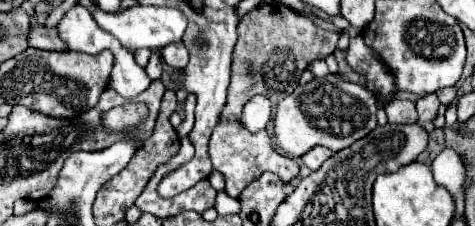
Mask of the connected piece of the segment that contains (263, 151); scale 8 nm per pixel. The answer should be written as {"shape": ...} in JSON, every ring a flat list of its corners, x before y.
{"shape":[[222,120,214,128,212,138,210,138,210,160,214,164,214,170,218,170,226,178,226,194,236,200,240,198,244,186,248,186,256,178,260,178,260,174,264,174,264,172,276,174,284,184,292,182,300,172,300,166,294,158,280,156,280,152,274,150,274,142,268,132,258,132,258,134,244,132,240,122]]}

